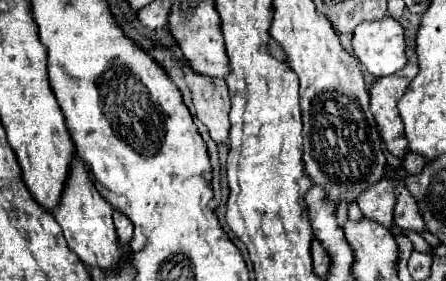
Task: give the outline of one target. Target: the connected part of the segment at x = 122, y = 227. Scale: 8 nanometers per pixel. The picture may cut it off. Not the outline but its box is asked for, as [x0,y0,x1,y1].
[113,210,133,246]

